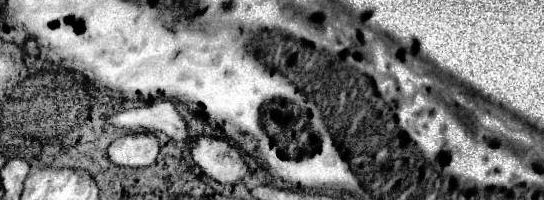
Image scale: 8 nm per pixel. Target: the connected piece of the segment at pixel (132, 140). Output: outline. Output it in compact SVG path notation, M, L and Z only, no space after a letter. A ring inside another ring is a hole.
M126 134L114 140L108 148L108 156L118 166L142 168L154 164L160 154L160 142L154 134Z

